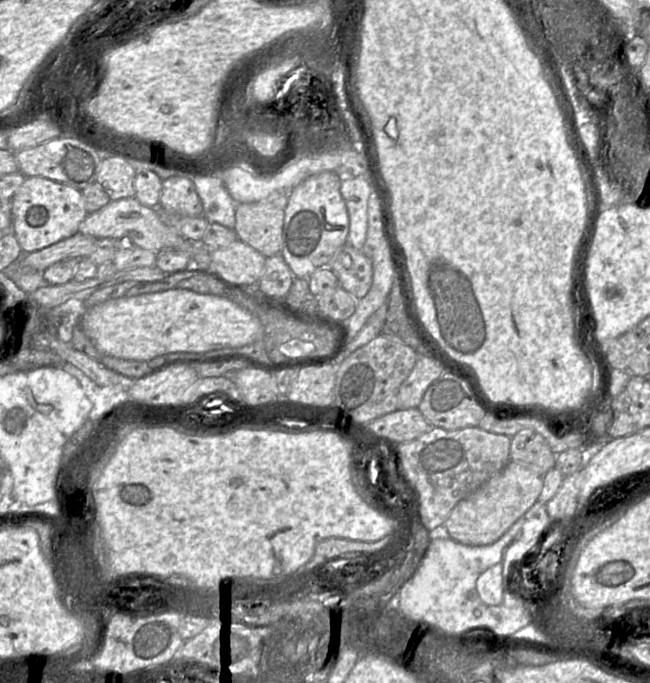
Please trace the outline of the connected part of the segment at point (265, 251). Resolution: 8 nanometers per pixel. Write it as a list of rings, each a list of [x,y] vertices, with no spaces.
[[[275,190],[259,201],[236,205],[233,230],[237,238],[264,257],[272,257],[281,251],[288,192]]]

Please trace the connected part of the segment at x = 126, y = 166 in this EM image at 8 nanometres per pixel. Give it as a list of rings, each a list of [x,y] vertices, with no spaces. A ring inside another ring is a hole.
[[[110,155],[101,160],[96,182],[103,187],[113,201],[135,197],[135,177],[136,171],[126,159]]]

